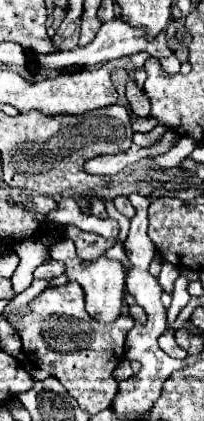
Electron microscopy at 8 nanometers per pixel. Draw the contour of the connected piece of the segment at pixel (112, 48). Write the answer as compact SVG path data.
M113 18L109 22L105 22L101 26L101 30L97 32L95 40L91 44L87 44L85 48L75 48L75 50L69 50L69 52L53 52L53 54L45 54L45 56L39 56L39 62L45 66L45 68L67 68L67 66L95 66L95 64L103 64L103 62L109 62L113 58L121 58L121 56L127 56L127 54L137 54L137 52L149 52L152 57L163 58L163 56L171 56L171 50L167 48L167 36L166 30L163 30L158 36L155 42L149 42L145 40L145 34L139 30L139 28L133 28L133 26L125 26L119 22L119 18Z

